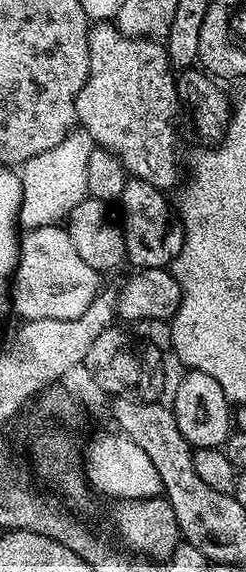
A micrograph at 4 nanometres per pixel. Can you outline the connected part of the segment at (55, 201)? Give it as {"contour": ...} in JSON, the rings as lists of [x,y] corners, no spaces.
{"contour":[[[73,128],[71,133],[50,151],[42,151],[42,155],[34,155],[34,159],[23,162],[19,170],[22,199],[20,200],[19,224],[25,230],[60,225],[88,197],[86,187],[86,166],[90,159],[90,151],[94,147],[91,135],[85,129]]]}

